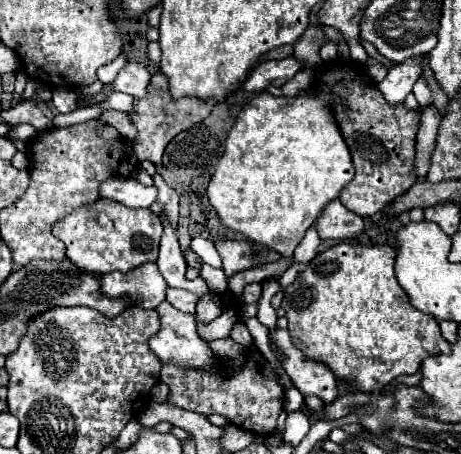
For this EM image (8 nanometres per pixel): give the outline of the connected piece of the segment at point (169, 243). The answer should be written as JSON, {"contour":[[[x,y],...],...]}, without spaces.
{"contour":[[[163,221],[163,227],[165,227],[165,231],[163,231],[163,237],[161,237],[161,251],[159,251],[159,261],[157,261],[159,273],[163,275],[163,279],[167,281],[169,287],[187,289],[195,295],[201,293],[201,297],[203,297],[209,291],[207,283],[201,277],[197,277],[193,281],[189,281],[185,277],[187,265],[185,265],[185,257],[181,253],[177,235],[175,235],[175,231],[171,229],[171,225],[167,221]]]}

